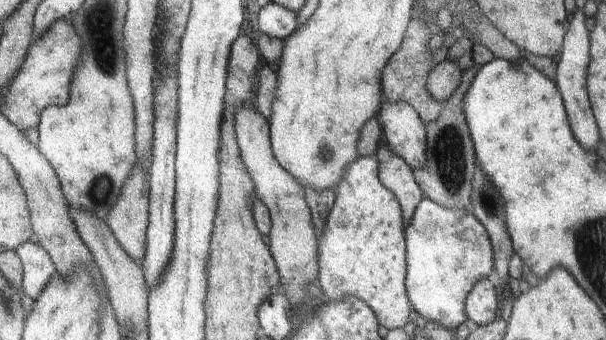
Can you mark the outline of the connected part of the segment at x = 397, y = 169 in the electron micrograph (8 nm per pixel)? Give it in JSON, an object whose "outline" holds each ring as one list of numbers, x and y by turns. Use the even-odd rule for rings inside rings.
{"outline":[[386,139,381,141,381,146,376,155,380,163,380,180,388,190,391,190,398,199,404,212,404,226,410,226,415,212,421,204,422,193,415,176,403,158,394,154,386,144]]}

